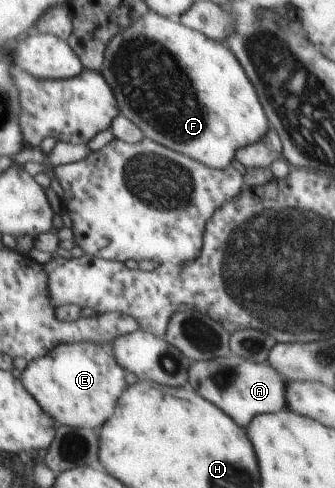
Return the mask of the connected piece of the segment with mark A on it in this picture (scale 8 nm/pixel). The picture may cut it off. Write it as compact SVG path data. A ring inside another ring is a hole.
M228 355L217 359L190 362L187 368L187 384L205 401L218 405L224 413L230 413L237 425L242 429L252 423L255 417L285 410L286 381L272 366L252 362L236 355Z

